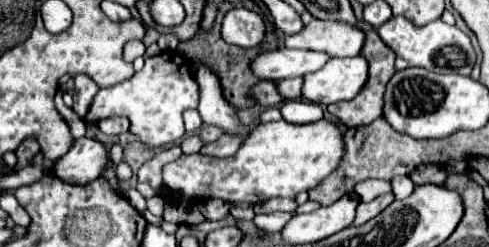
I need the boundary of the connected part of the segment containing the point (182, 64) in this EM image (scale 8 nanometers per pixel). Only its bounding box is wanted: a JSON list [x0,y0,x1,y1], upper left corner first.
[87,51,199,149]

